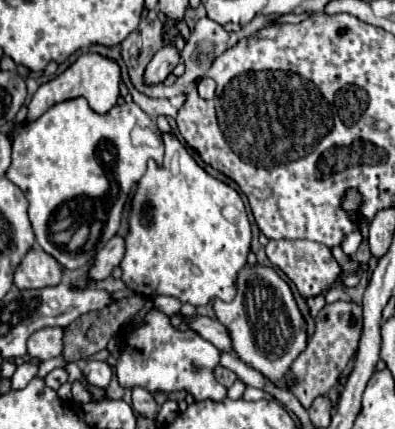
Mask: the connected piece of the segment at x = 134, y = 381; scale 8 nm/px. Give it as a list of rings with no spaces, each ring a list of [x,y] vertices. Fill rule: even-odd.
[[[161,311],[147,313],[145,325],[131,327],[130,330],[125,333],[125,341],[121,344],[121,359],[117,363],[117,377],[123,387],[143,387],[151,393],[187,389],[195,401],[223,401],[227,397],[227,387],[217,383],[213,377],[213,367],[219,365],[219,349],[199,337],[195,331],[177,331],[169,323],[169,317]]]

